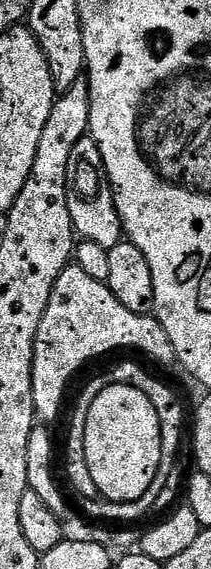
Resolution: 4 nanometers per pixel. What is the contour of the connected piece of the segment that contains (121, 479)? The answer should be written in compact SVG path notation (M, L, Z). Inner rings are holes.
M113 385L96 396L87 410L84 460L88 460L88 472L92 472L92 480L96 480L98 493L105 501L140 500L156 480L161 451L160 416L144 392L128 385Z

